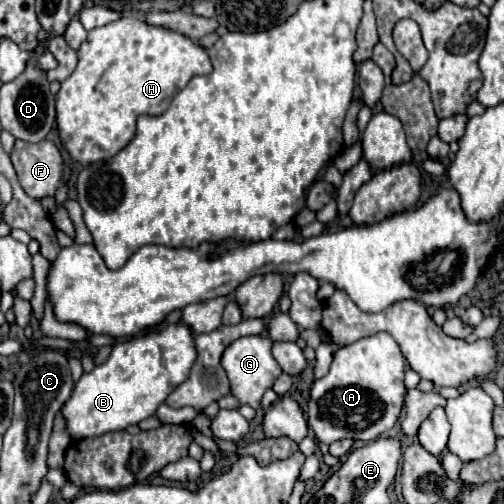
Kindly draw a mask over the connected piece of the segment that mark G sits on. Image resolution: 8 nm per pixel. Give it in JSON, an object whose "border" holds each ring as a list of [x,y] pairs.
{"border":[[[252,335],[252,337],[240,337],[232,345],[226,347],[222,355],[222,367],[226,369],[226,375],[230,379],[230,391],[240,401],[254,409],[260,407],[260,399],[268,387],[274,385],[278,375],[282,373],[280,365],[270,353],[272,341],[266,335]]]}

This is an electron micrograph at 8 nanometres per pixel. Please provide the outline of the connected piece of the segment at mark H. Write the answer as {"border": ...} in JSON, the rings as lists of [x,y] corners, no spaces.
{"border":[[[122,17],[104,27],[96,27],[88,31],[88,39],[78,49],[78,65],[72,75],[62,81],[56,95],[56,123],[60,141],[76,163],[90,165],[106,161],[114,157],[120,149],[124,149],[134,137],[136,119],[140,115],[162,115],[168,109],[176,91],[186,87],[192,77],[208,75],[210,71],[212,65],[206,49],[180,33],[152,27],[136,17]]]}

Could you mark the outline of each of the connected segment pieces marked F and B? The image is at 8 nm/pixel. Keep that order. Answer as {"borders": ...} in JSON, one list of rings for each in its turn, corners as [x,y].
{"borders":[[[[16,141],[10,155],[18,181],[30,197],[54,197],[62,187],[64,161],[52,141],[24,143]]],[[[180,323],[168,325],[160,333],[140,335],[130,341],[122,341],[122,343],[114,345],[110,357],[104,363],[96,365],[90,373],[84,373],[80,377],[80,381],[74,385],[70,399],[60,409],[60,415],[66,421],[66,431],[68,431],[70,439],[80,441],[80,439],[88,439],[88,437],[100,437],[100,435],[106,435],[112,431],[122,431],[130,425],[140,423],[142,419],[148,419],[150,415],[154,415],[156,407],[160,403],[164,403],[164,399],[188,377],[194,361],[196,361],[196,349],[194,349],[192,333],[186,325],[180,325]]]]}

